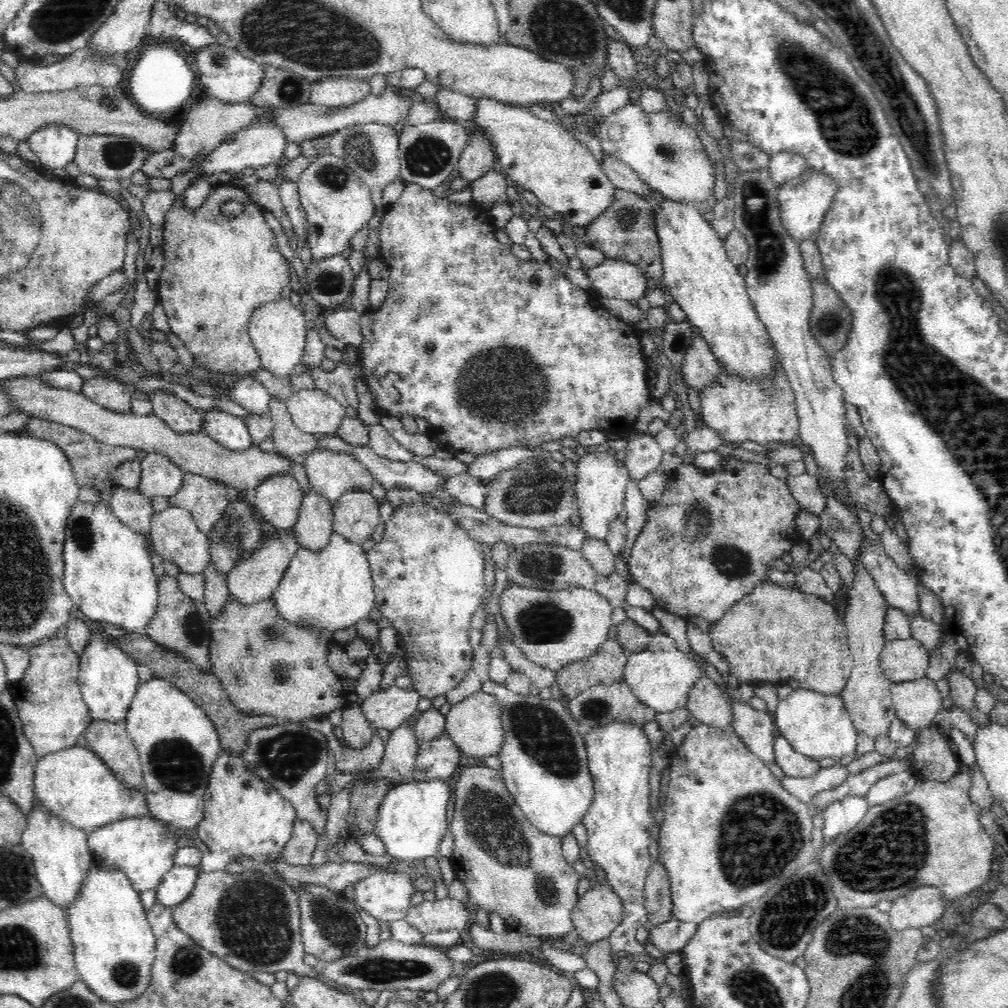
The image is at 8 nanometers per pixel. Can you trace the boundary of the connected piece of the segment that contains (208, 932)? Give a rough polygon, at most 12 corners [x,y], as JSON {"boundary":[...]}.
{"boundary":[[200,872],[181,932],[237,970],[308,977],[298,893]]}

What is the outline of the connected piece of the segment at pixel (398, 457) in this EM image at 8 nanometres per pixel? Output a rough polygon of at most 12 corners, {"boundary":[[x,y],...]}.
{"boundary":[[369,425],[369,444],[382,458],[413,462],[417,458],[384,426]]}

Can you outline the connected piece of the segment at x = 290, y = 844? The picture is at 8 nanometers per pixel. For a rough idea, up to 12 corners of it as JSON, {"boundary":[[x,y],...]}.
{"boundary":[[296,819],[282,858],[310,865],[318,835],[307,820]]}

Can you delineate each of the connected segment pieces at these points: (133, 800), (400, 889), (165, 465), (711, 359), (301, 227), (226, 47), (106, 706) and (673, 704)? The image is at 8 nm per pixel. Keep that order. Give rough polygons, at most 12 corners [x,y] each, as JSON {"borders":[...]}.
{"borders":[[[86,746],[39,759],[34,794],[89,832],[150,815]],[[393,868],[347,889],[381,923],[405,919],[414,892]],[[141,454],[137,491],[176,496],[185,473],[172,460]],[[694,326],[680,372],[700,392],[716,380],[721,366]],[[277,181],[297,238],[308,245],[308,224],[297,183]],[[231,44],[195,52],[208,98],[248,103],[263,66]],[[102,632],[79,656],[92,720],[124,722],[138,664]],[[664,632],[629,654],[623,676],[657,713],[687,708],[702,678]]]}

